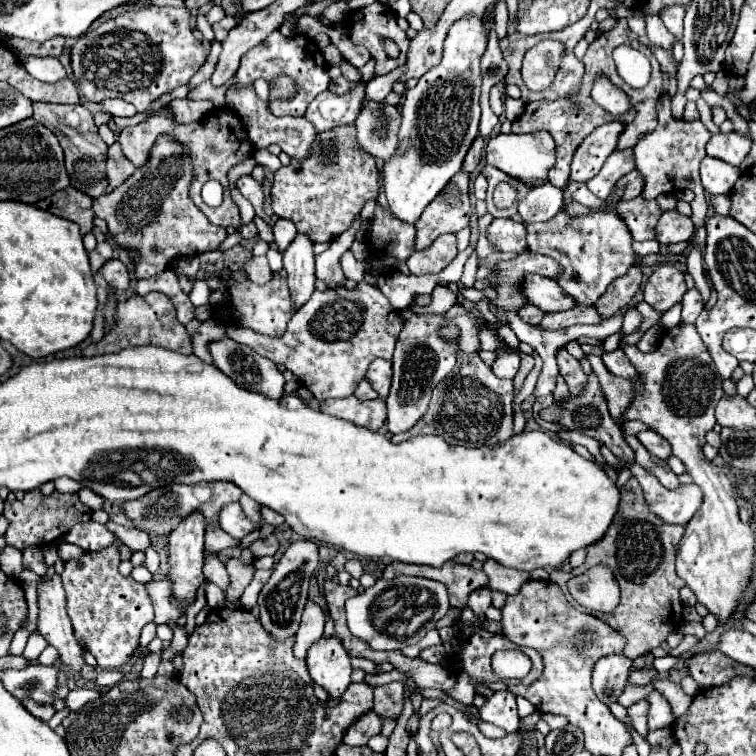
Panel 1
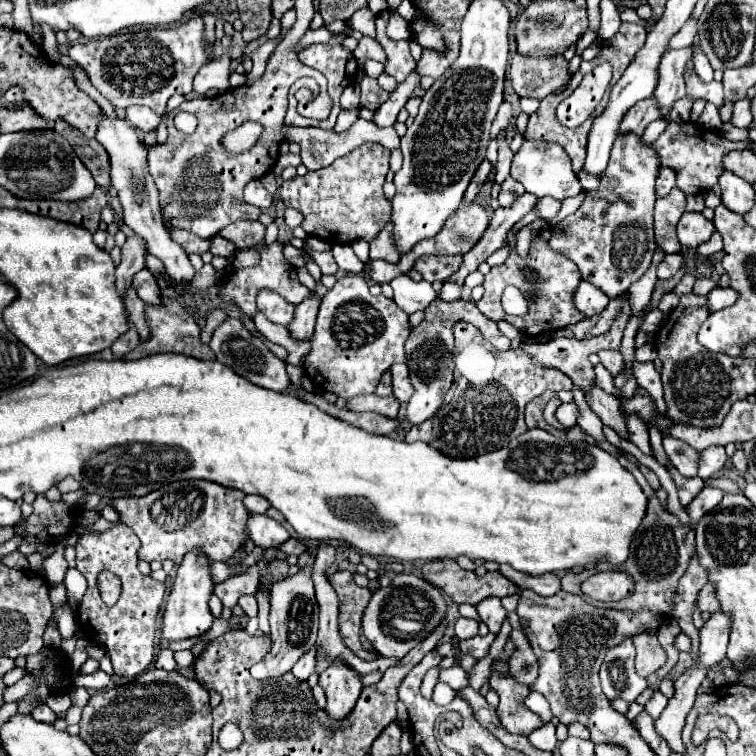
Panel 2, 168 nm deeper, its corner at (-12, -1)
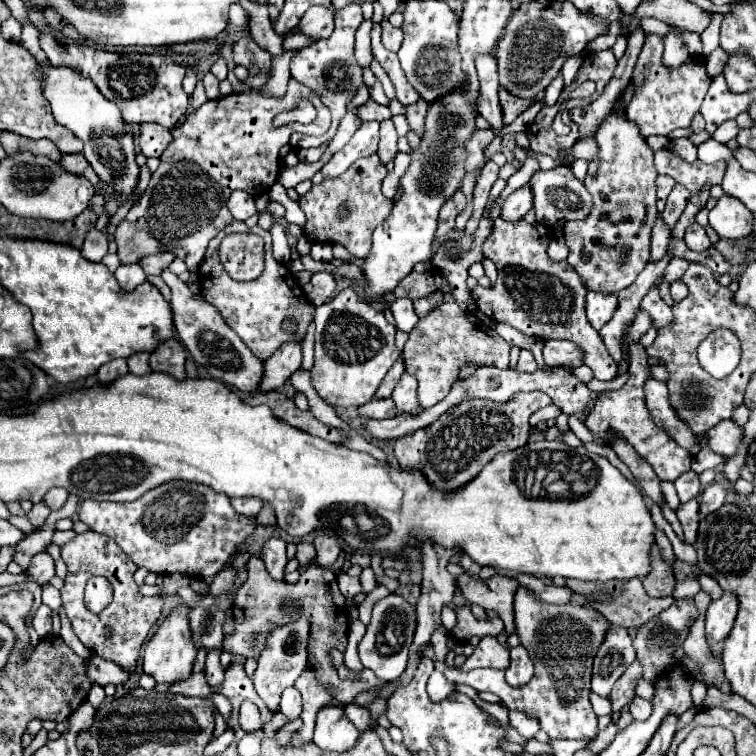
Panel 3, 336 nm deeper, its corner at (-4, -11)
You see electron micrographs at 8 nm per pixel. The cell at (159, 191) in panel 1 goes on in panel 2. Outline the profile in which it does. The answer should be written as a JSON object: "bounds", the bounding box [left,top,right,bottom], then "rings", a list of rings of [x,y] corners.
{"bounds":[168,225,212,255],"rings":[[[168,225],[168,233],[170,233],[170,237],[172,237],[178,245],[182,245],[182,249],[184,249],[188,255],[190,255],[190,253],[202,255],[202,253],[208,251],[210,245],[212,245],[212,239],[202,239],[202,237],[194,235],[194,233],[186,231],[186,229],[180,229],[180,227]]]}

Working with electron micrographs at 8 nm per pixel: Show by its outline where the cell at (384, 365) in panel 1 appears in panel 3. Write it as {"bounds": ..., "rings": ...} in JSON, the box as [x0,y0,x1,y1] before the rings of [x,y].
{"bounds":[392,373,420,413],"rings":[[[404,373],[402,379],[398,381],[394,393],[392,393],[392,399],[396,403],[396,409],[400,413],[412,413],[416,411],[420,405],[418,405],[418,399],[416,399],[416,389],[418,389],[418,383],[412,375]]]}

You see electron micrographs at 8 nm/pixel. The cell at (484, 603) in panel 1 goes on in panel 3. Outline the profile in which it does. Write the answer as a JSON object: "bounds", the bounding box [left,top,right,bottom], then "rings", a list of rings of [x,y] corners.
{"bounds":[460,637,510,671],"rings":[[[492,637],[492,639],[482,639],[460,669],[462,671],[472,671],[476,667],[508,669],[508,665],[510,665],[510,651],[504,645],[500,645],[496,637]]]}

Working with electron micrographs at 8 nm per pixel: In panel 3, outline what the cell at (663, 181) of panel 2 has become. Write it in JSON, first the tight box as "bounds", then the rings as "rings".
{"bounds":[656,177,676,213],"rings":[[[658,177],[656,179],[656,185],[658,185],[658,211],[662,213],[664,211],[664,205],[666,205],[666,197],[670,195],[672,187],[676,185],[676,181],[672,177]]]}

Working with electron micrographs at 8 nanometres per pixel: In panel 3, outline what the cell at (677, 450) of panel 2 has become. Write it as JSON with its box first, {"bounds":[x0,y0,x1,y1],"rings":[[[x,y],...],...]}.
{"bounds":[674,471,702,503],"rings":[[[688,471],[688,473],[680,475],[680,479],[676,479],[674,485],[676,485],[676,491],[678,491],[680,503],[686,503],[686,501],[698,497],[698,493],[702,491],[700,489],[700,481],[698,481],[698,475],[694,471]]]}

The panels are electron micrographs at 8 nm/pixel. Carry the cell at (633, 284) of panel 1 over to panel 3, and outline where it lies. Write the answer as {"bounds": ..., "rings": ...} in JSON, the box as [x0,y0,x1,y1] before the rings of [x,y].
{"bounds":[544,341,582,369],"rings":[[[546,341],[544,343],[544,363],[550,367],[568,367],[576,369],[582,365],[582,355],[578,347],[572,347],[564,341]]]}

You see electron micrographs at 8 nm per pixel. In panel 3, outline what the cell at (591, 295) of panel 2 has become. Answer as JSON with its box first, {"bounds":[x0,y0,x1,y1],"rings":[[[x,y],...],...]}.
{"bounds":[586,291,618,329],"rings":[[[590,291],[586,295],[586,315],[594,329],[602,329],[612,319],[616,307],[618,307],[616,295],[596,293],[596,291]]]}

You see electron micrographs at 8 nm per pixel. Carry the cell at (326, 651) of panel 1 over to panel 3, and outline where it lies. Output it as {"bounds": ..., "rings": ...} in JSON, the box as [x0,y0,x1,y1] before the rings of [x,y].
{"bounds":[314,707,360,751],"rings":[[[322,707],[316,719],[314,743],[324,751],[350,751],[360,731],[348,721],[342,707]]]}

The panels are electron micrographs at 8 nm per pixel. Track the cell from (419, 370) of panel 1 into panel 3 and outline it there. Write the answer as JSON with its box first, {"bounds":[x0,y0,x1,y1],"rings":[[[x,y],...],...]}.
{"bounds":[402,301,510,409],"rings":[[[446,301],[418,321],[406,341],[402,357],[406,363],[406,373],[418,379],[418,401],[420,407],[426,409],[448,395],[464,365],[508,369],[510,345],[494,329],[482,325],[466,307],[458,305],[456,301]]]}

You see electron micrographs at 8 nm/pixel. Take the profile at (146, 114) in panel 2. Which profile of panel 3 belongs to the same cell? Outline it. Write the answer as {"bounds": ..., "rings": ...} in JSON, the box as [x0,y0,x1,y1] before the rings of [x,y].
{"bounds":[140,123,172,157],"rings":[[[158,123],[140,125],[140,149],[146,157],[160,157],[172,143],[172,133]]]}

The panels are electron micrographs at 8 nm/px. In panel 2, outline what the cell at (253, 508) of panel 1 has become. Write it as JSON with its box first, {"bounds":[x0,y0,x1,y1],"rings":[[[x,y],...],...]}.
{"bounds":[244,495,270,513],"rings":[[[246,495],[244,497],[244,507],[250,513],[266,513],[270,509],[268,501],[264,501],[264,497],[260,497],[260,495]]]}

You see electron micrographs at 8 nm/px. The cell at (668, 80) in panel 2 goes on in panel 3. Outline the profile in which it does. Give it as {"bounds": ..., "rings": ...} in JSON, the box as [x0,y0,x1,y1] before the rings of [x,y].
{"bounds":[664,25,688,67],"rings":[[[670,25],[670,31],[664,37],[664,63],[668,63],[668,67],[678,67],[684,59],[688,59],[688,55],[688,47],[680,39],[678,29]]]}

